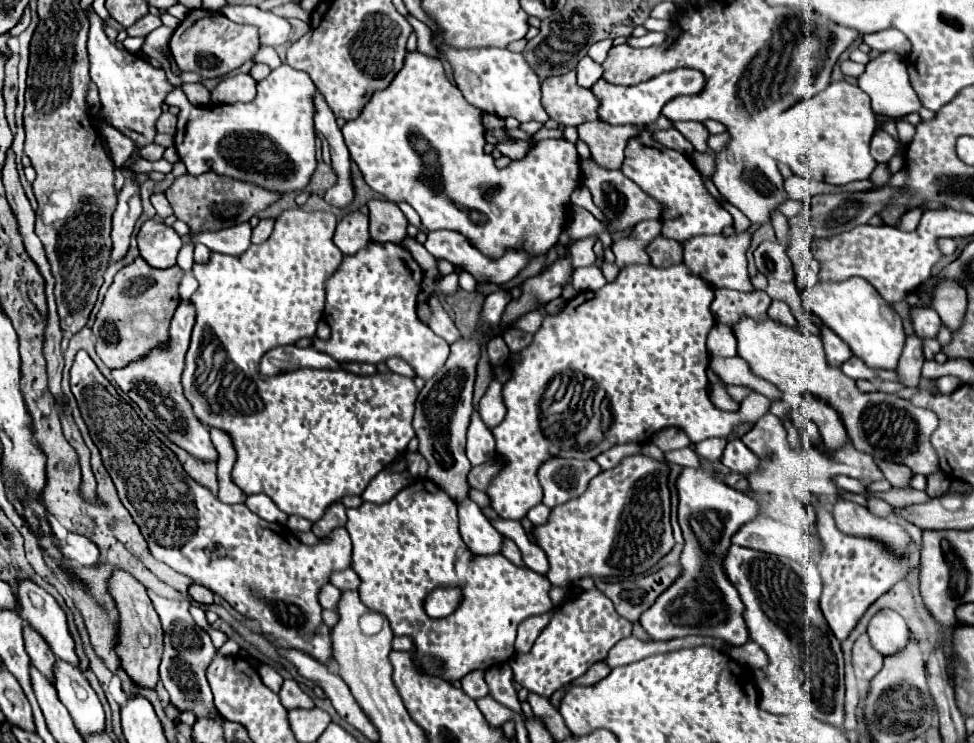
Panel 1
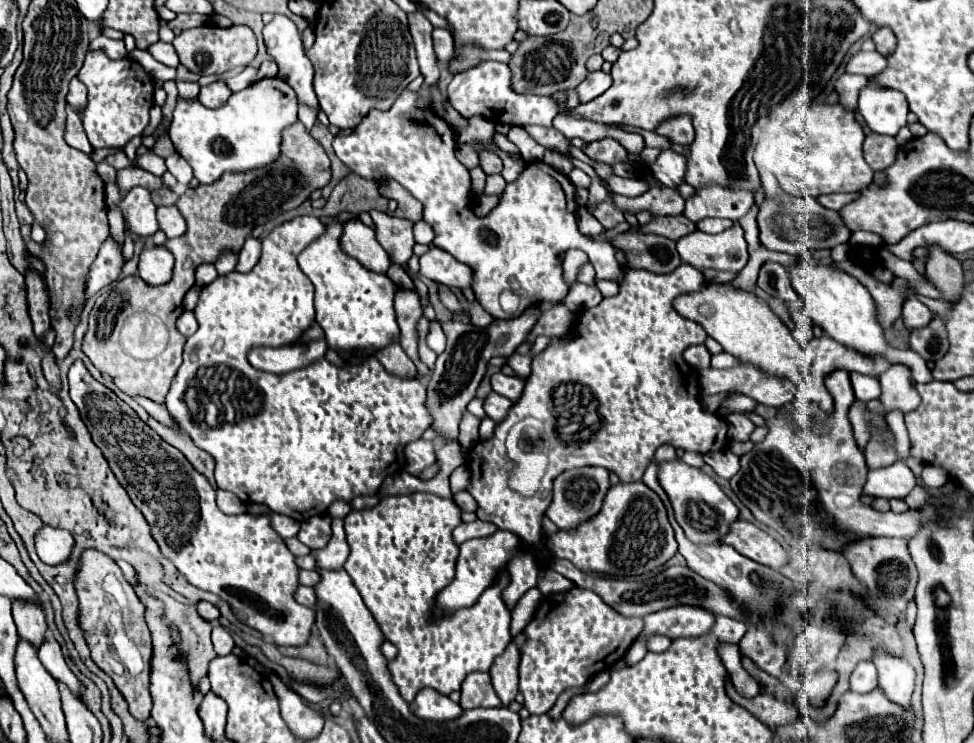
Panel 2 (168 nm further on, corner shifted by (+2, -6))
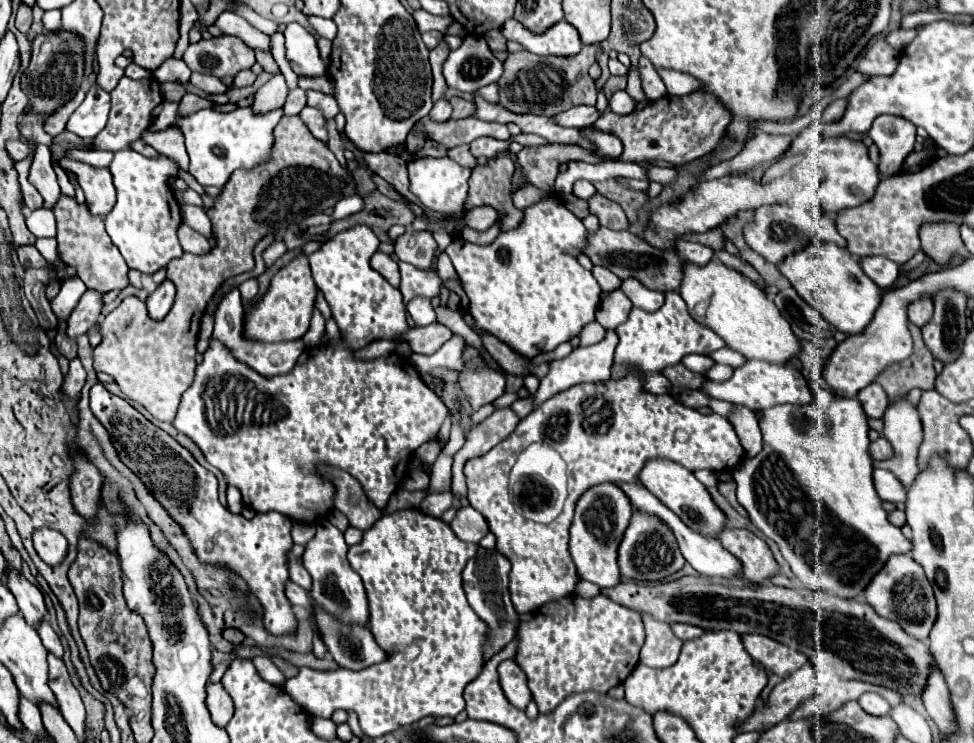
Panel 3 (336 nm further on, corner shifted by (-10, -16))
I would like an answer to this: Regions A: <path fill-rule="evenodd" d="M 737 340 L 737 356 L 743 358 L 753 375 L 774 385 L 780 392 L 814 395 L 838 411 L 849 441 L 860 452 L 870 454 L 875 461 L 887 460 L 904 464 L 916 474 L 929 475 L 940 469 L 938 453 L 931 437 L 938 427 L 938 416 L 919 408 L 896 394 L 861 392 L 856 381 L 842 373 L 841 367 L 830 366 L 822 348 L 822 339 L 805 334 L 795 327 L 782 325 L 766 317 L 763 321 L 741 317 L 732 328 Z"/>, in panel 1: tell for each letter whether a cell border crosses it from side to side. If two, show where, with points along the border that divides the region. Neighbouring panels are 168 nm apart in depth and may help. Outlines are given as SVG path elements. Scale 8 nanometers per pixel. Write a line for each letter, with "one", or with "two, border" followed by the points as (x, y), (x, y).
A: one

